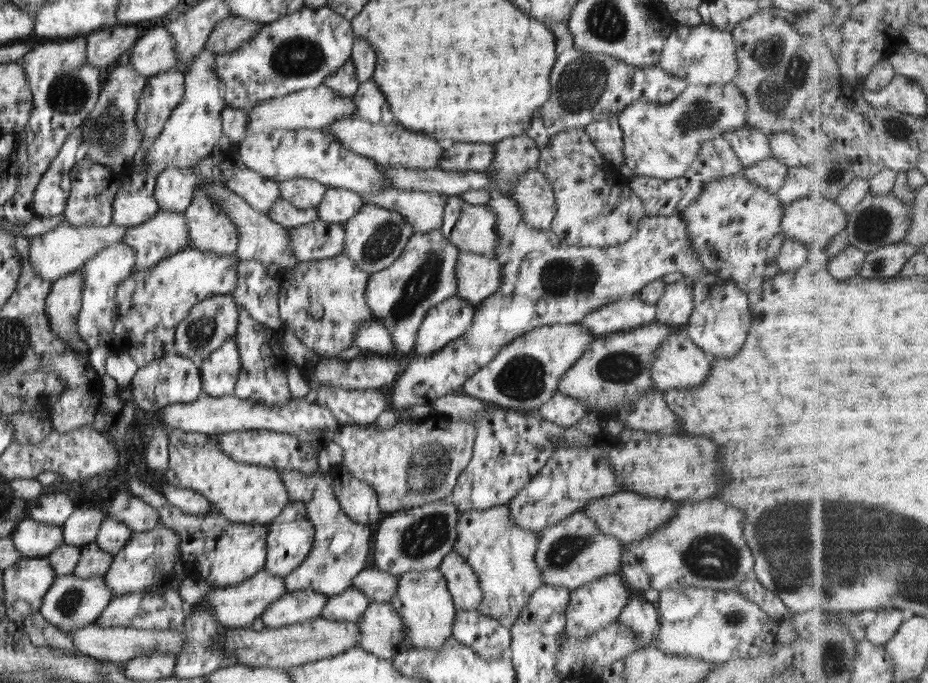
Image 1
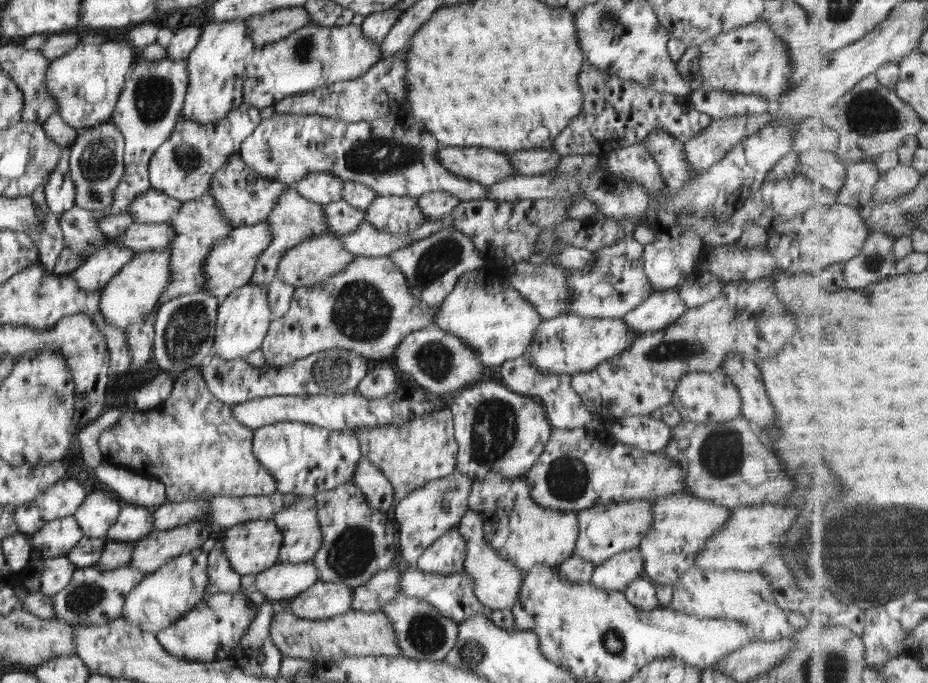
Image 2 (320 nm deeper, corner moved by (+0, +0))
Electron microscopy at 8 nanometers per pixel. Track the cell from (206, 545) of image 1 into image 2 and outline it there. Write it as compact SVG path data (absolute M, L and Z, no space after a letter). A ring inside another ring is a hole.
M273 519L252 520L234 526L225 527L225 530L217 536L212 536L214 542L222 541L226 558L230 562L230 568L238 572L240 576L248 574L258 575L264 570L270 569L278 563L279 550L283 543L283 534Z

